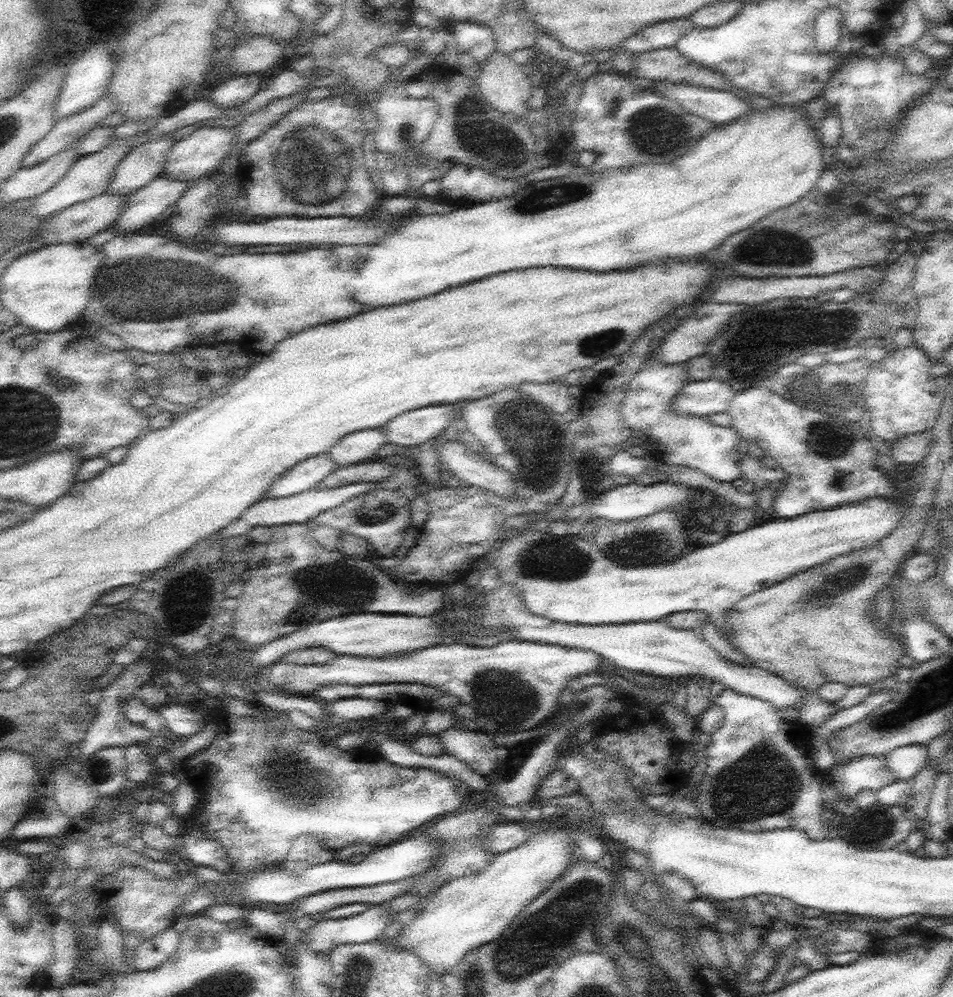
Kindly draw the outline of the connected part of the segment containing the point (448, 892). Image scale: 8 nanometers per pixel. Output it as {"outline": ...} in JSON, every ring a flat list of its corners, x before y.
{"outline":[[548,828,546,832,530,836,526,844,518,845,509,851,498,853,498,856,478,874,468,874,450,883,444,883,436,892,424,900,424,911,409,925,402,925,400,936,390,944,402,950,410,950,417,954,431,968,431,974,436,970,444,974,454,968,472,948,489,944,498,940,508,925,522,912,538,895,542,894,556,879,562,877,568,867,572,867,575,857,579,854,579,846,566,832,556,828]]}

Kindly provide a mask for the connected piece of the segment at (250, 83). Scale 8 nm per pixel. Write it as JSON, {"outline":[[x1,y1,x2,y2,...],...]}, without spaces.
{"outline":[[262,73,231,77,219,85,211,86,211,93,207,98,224,108,237,107,260,90,264,77]]}

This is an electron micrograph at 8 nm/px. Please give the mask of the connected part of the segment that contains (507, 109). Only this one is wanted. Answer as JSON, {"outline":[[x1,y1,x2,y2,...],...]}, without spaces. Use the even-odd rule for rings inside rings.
{"outline":[[494,51,480,64,479,75,476,79,482,96,496,110,503,113,514,113,519,117,527,118,531,111,529,100,534,90,534,86,530,81,530,67,516,63,509,54]]}

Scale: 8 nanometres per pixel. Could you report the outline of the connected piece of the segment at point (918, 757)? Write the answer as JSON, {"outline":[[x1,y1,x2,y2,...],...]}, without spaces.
{"outline":[[909,744,894,749,887,755,886,766,896,774,899,780,911,782,927,765,928,745]]}

